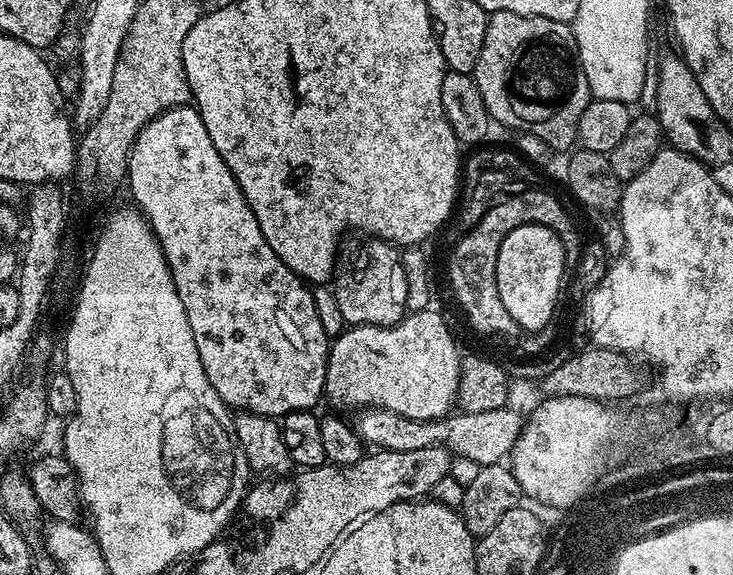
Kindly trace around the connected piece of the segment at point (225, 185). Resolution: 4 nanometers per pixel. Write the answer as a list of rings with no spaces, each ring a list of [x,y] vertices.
[[[183,104],[177,108],[166,110],[158,114],[138,134],[138,138],[132,144],[132,150],[128,153],[128,174],[126,188],[132,191],[131,203],[148,221],[157,242],[160,243],[161,252],[165,256],[165,262],[169,266],[169,272],[174,282],[174,290],[182,300],[182,308],[186,312],[187,321],[190,322],[190,330],[194,334],[194,346],[198,346],[198,355],[202,360],[202,370],[206,370],[206,378],[210,378],[210,386],[227,404],[229,409],[239,412],[253,412],[256,415],[282,418],[287,412],[303,412],[315,409],[316,403],[324,396],[324,383],[326,382],[326,366],[328,365],[328,349],[330,339],[318,320],[318,311],[315,309],[313,289],[305,281],[301,280],[296,273],[290,270],[270,250],[270,242],[262,234],[262,226],[258,226],[258,218],[254,218],[254,210],[246,202],[234,174],[226,166],[222,154],[214,150],[214,142],[210,142],[210,134],[206,134],[206,126],[202,122],[199,112],[195,107]]]

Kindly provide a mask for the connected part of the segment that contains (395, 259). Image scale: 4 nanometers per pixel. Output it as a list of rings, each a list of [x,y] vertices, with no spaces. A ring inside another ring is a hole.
[[[356,238],[343,245],[330,287],[342,310],[345,325],[394,326],[409,311],[406,298],[406,270],[400,261],[401,249],[379,238]]]

